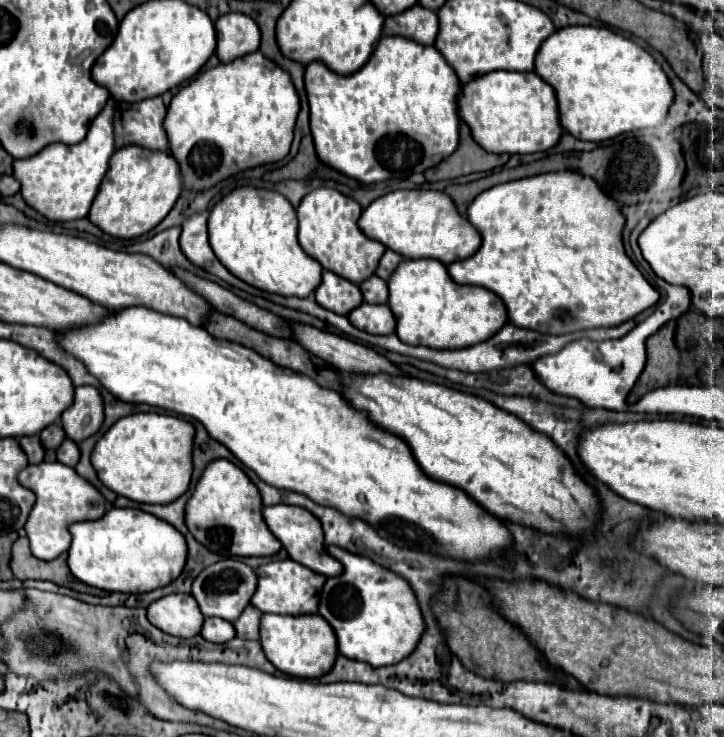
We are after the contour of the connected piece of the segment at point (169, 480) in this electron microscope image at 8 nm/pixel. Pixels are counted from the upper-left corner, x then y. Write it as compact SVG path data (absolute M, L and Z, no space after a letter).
M130 414L128 418L120 418L94 446L92 450L92 466L98 472L98 478L118 496L126 496L134 502L172 502L172 498L180 498L190 488L192 480L192 438L194 426L188 420L168 416L168 414Z

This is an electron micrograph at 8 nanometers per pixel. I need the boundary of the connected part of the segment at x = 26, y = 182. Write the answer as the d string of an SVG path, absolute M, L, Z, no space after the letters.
M110 98L106 108L92 122L86 138L80 144L64 146L52 144L40 150L40 154L24 160L14 160L14 178L20 182L20 194L24 202L54 222L68 222L86 218L98 186L108 170L108 160L114 154L114 130L112 130L114 100Z

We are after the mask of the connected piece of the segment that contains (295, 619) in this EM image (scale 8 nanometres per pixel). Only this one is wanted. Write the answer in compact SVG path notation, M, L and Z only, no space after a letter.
M264 614L260 622L260 642L266 658L284 674L296 678L320 678L332 670L338 648L336 634L320 614L304 614L304 616L276 616Z

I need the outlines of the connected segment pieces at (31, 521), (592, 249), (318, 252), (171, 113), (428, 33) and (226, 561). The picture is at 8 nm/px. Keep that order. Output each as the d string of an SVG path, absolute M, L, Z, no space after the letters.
M40 462L34 466L26 466L18 474L18 480L24 488L30 488L36 494L36 504L24 528L30 538L32 554L40 560L54 560L68 550L72 542L72 536L68 534L68 526L72 522L102 518L110 508L106 498L88 480L78 476L74 468L64 466L60 462Z
M566 170L566 172L548 172L548 174L538 174L538 176L530 176L530 178L504 182L504 184L492 186L492 188L484 190L482 194L478 194L474 198L474 202L468 206L466 216L468 216L470 224L482 234L482 246L474 256L450 264L448 272L454 278L454 282L458 282L458 284L482 286L482 288L488 288L494 294L498 294L508 308L508 320L516 326L528 326L528 330L544 330L544 334L568 334L568 332L578 332L578 330L588 330L588 328L610 328L610 326L618 326L618 324L634 318L636 314L654 306L660 298L660 294L648 284L648 280L640 274L640 270L632 264L632 260L624 252L622 228L624 228L626 218L620 212L620 204L616 200L608 198L600 190L600 186L588 176Z
M316 188L310 194L304 196L304 200L298 206L298 242L310 258L320 262L324 270L336 272L338 276L346 278L352 284L360 284L368 280L378 266L378 260L386 252L386 246L382 246L376 240L370 240L360 232L358 218L362 214L362 208L356 200L340 194L332 188Z
M260 52L246 54L242 58L236 58L234 62L218 64L216 68L198 74L172 98L164 118L168 148L180 166L182 190L204 192L242 170L280 162L282 158L286 158L290 152L298 110L300 100L288 72L264 58Z
M416 4L402 14L384 18L382 34L400 34L402 38L412 38L422 46L432 46L438 34L438 16L434 10Z
M222 558L220 562L204 568L192 584L192 596L200 604L204 616L218 616L228 622L234 622L240 616L240 610L250 604L252 594L256 592L256 572L234 558Z

